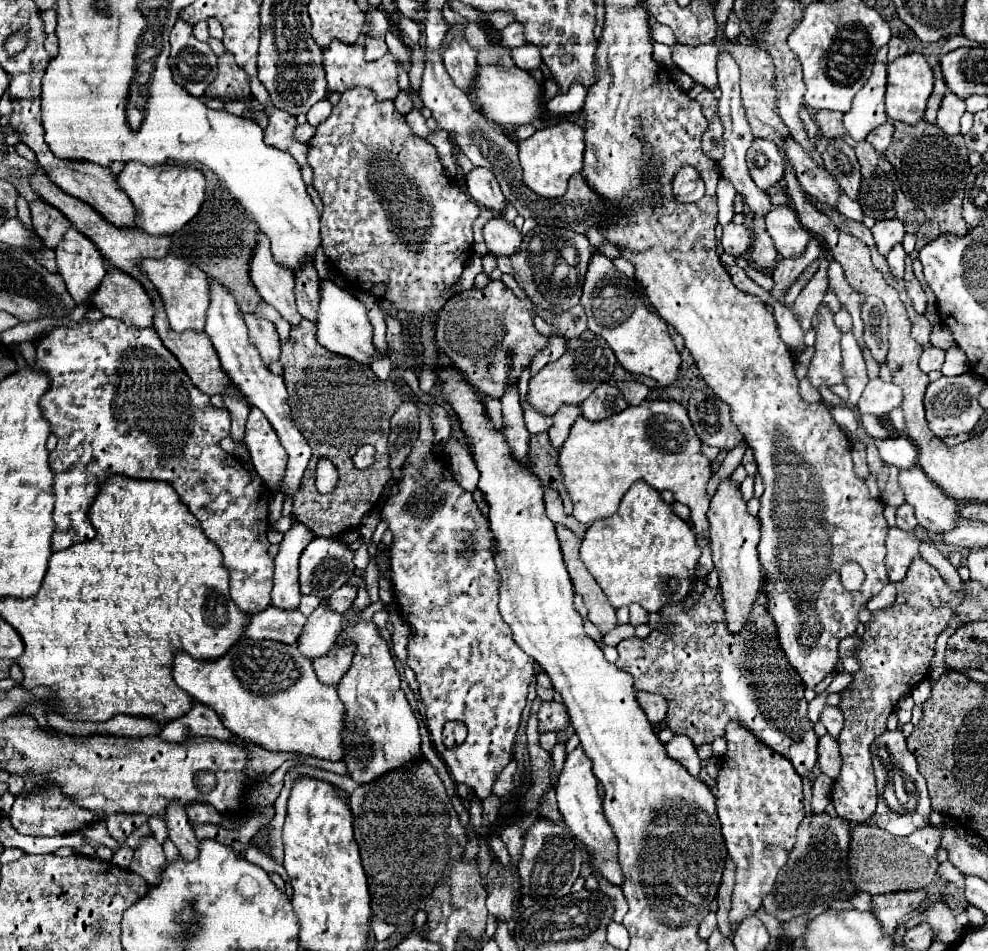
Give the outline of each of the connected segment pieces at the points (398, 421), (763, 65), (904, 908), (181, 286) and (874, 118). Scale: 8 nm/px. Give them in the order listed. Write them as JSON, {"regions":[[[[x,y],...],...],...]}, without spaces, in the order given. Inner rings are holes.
{"regions":[[[[411,400],[403,402],[391,418],[391,434],[389,434],[389,456],[395,480],[399,480],[401,476],[401,468],[417,440],[417,432],[419,432],[419,406]]],[[[723,26],[717,28],[717,36],[713,42],[719,52],[723,48],[727,48],[727,52],[731,52],[731,56],[735,56],[735,62],[739,64],[741,70],[741,104],[745,108],[747,114],[747,122],[751,124],[751,130],[755,136],[761,136],[765,140],[775,142],[781,150],[783,150],[783,140],[785,136],[789,136],[789,128],[783,124],[783,120],[777,114],[775,108],[775,90],[773,90],[773,60],[769,58],[767,52],[763,52],[757,46],[747,46],[747,44],[737,44],[725,38],[725,30]]],[[[913,890],[913,892],[895,892],[895,894],[875,894],[871,898],[873,904],[873,916],[881,922],[883,934],[893,934],[893,930],[899,926],[899,922],[911,914],[915,908],[919,908],[925,900],[925,890]]],[[[167,254],[167,258],[163,258],[163,260],[151,260],[151,258],[143,260],[141,268],[149,276],[149,280],[155,284],[157,292],[161,294],[171,328],[175,332],[183,332],[183,330],[203,332],[207,308],[211,304],[211,286],[209,286],[207,274],[203,270],[195,268],[193,264],[189,264],[187,260],[177,258],[173,254]]],[[[875,62],[871,78],[855,94],[851,110],[843,114],[843,126],[855,142],[865,140],[871,130],[887,122],[887,112],[883,104],[885,84],[887,84],[887,64]]]]}

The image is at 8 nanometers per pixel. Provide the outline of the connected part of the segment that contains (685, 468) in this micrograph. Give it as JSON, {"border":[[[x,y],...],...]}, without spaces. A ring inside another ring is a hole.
{"border":[[[643,400],[639,406],[629,406],[601,422],[579,416],[559,450],[557,464],[573,502],[573,516],[581,524],[593,524],[599,518],[615,514],[629,486],[635,480],[645,480],[659,492],[671,490],[675,500],[691,508],[695,532],[709,536],[705,518],[709,508],[709,496],[705,492],[711,478],[709,458],[701,454],[699,436],[679,402]]]}

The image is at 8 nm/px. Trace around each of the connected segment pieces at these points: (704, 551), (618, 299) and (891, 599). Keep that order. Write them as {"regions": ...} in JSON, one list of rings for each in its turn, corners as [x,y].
{"regions":[[[[697,536],[697,544],[699,544],[699,548],[701,548],[701,558],[699,558],[699,578],[703,580],[709,572],[711,572],[711,568],[713,568],[713,560],[711,560],[711,550],[709,550],[709,542],[707,540],[703,540],[703,536]]],[[[595,252],[589,262],[581,304],[589,318],[589,330],[601,334],[607,340],[617,356],[617,362],[627,372],[649,376],[659,384],[659,388],[677,382],[681,370],[681,354],[677,352],[667,332],[667,324],[661,316],[645,306],[643,298],[639,298],[637,282],[617,272],[611,260],[599,252]]],[[[889,582],[877,596],[873,596],[869,600],[869,610],[871,612],[877,612],[877,610],[885,610],[885,608],[891,608],[895,604],[895,598],[897,598],[897,590],[895,590],[895,584]]]]}

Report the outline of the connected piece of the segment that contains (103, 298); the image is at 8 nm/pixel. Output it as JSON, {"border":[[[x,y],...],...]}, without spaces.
{"border":[[[119,268],[107,270],[103,282],[91,294],[91,302],[105,316],[119,318],[129,326],[145,328],[153,324],[153,304],[145,288]]]}

